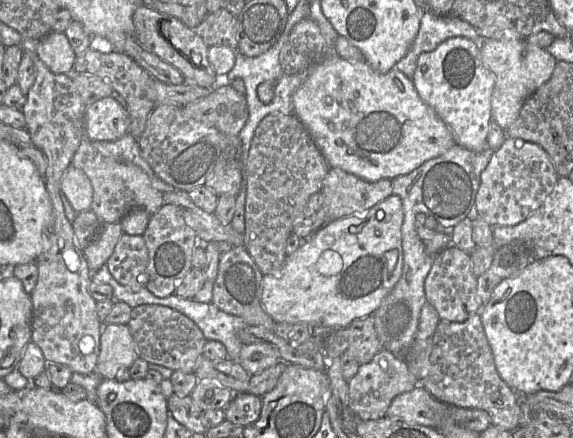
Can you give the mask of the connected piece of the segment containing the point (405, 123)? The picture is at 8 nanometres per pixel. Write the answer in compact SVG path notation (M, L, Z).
M341 57L324 59L309 69L306 79L294 92L292 102L294 114L311 135L329 167L340 168L369 182L409 174L456 144L447 125L420 98L413 81L397 68L381 74L366 61Z

